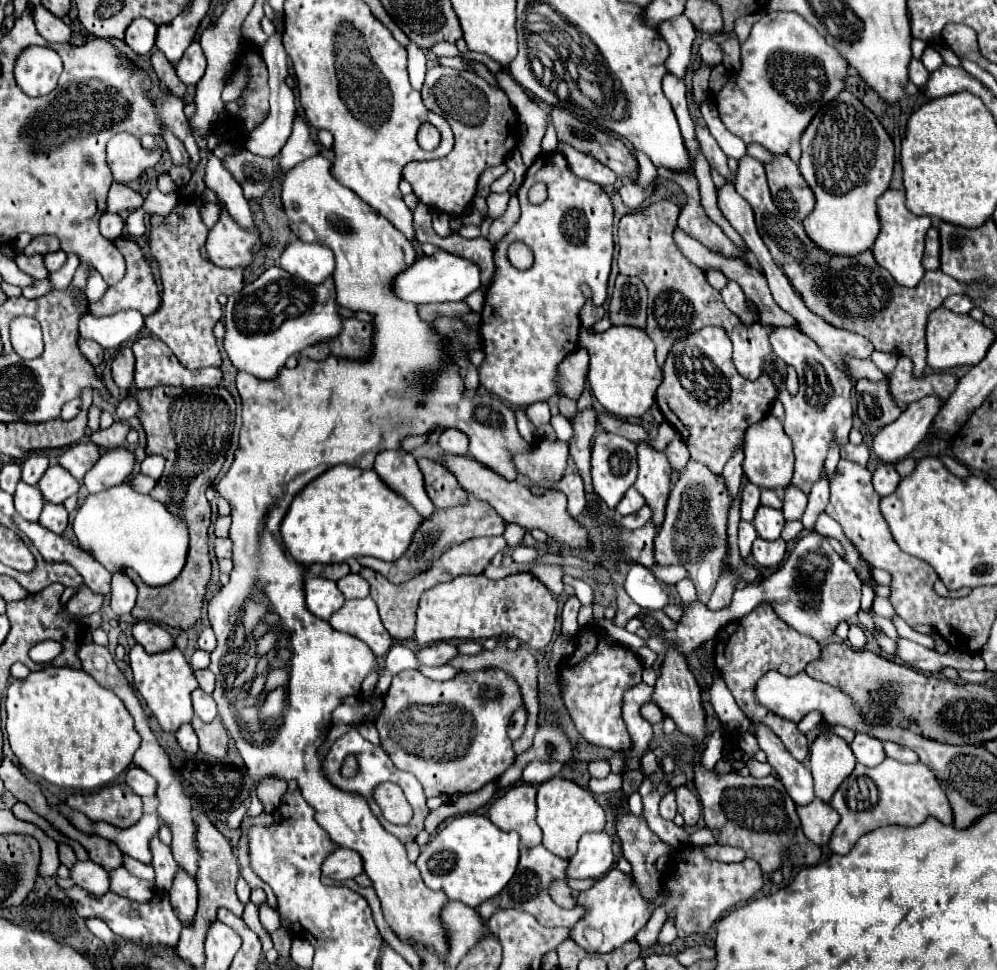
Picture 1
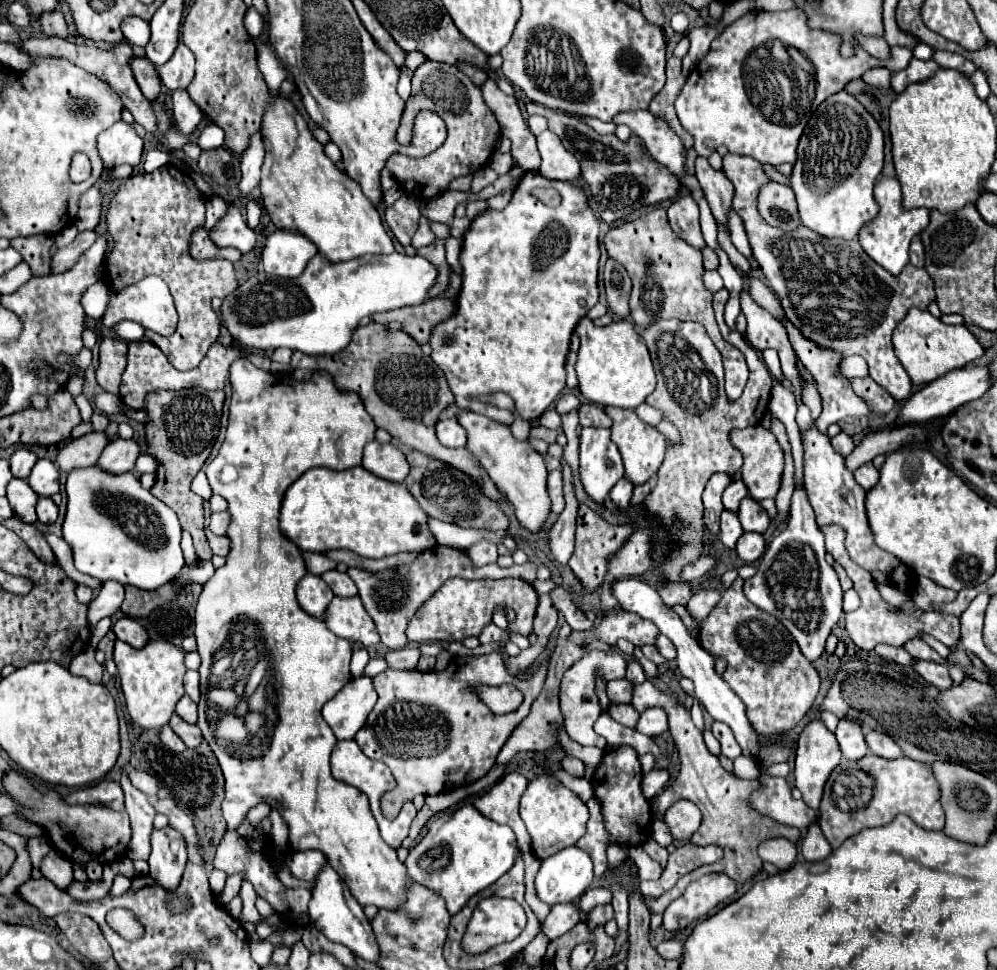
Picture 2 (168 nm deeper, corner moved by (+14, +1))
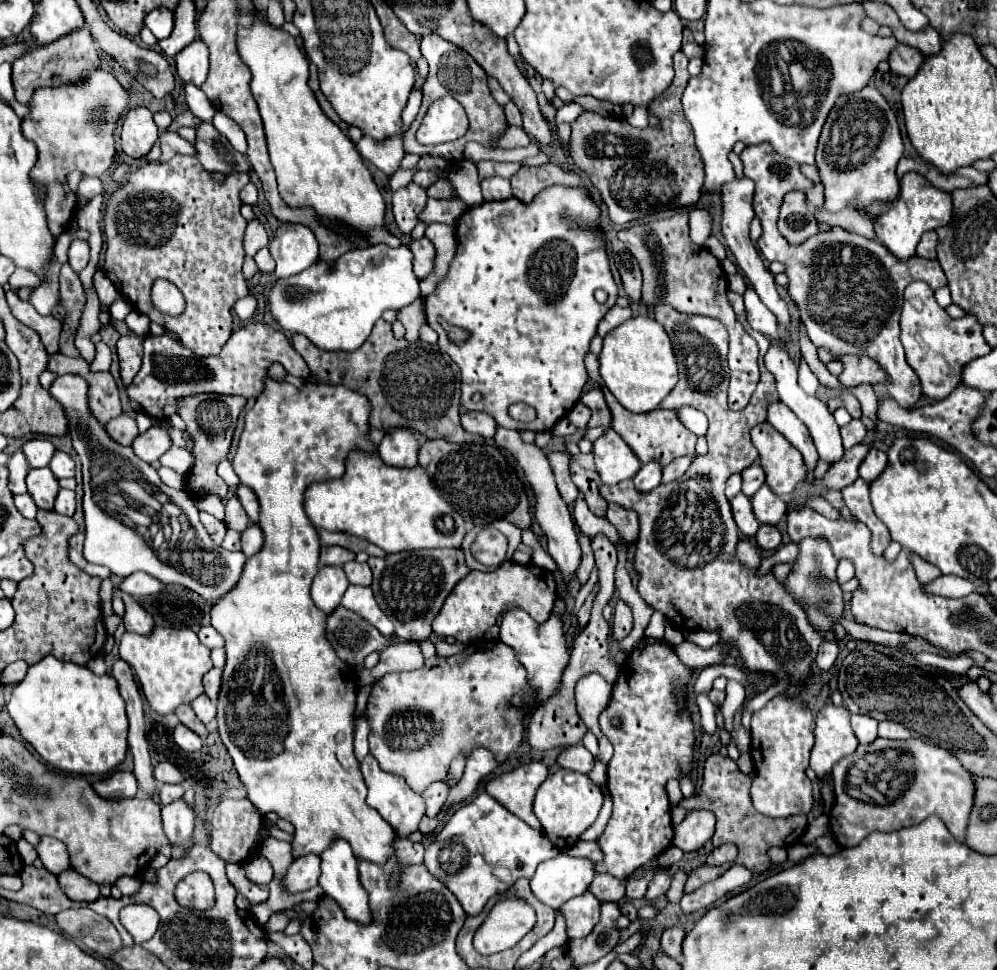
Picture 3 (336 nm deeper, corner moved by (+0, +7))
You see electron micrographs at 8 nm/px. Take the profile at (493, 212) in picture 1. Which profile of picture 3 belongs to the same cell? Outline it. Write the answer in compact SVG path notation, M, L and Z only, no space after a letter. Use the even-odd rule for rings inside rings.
M461 160L457 168L451 170L449 180L455 188L455 194L469 206L479 206L483 202L479 188L478 170L476 164L469 160Z

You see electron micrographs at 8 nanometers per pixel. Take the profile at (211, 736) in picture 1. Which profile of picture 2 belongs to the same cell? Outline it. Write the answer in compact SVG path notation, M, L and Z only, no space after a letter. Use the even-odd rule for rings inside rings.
M173 714L169 726L173 726L173 730L177 730L177 736L183 738L187 748L197 748L201 744L201 740L203 740L201 730L195 724L189 724L189 722L181 720L177 714Z

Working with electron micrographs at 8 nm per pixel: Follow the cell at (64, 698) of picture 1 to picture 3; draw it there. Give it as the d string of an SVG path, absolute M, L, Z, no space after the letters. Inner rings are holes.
M47 656L41 662L29 666L25 680L13 688L7 710L21 736L39 752L45 762L57 770L69 774L109 774L125 760L129 722L119 688L109 674L97 676L85 666L75 666L71 662L61 662L55 656Z

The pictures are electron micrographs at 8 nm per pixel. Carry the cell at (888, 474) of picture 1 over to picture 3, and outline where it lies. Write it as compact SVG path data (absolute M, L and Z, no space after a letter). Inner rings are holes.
M871 448L871 452L867 452L867 456L863 458L863 464L859 466L859 476L865 482L873 482L883 472L885 466L887 466L887 454Z

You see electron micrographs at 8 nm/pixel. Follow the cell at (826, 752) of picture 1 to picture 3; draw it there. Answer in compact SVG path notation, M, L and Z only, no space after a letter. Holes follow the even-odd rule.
M825 704L815 718L815 746L811 750L811 768L821 780L831 772L833 764L843 756L855 752L857 738L849 724L849 710L845 706Z

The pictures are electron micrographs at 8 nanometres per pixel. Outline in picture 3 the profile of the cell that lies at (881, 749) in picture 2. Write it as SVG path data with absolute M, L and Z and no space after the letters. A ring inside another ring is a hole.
M879 722L879 736L891 740L907 740L911 738L911 732L899 722Z

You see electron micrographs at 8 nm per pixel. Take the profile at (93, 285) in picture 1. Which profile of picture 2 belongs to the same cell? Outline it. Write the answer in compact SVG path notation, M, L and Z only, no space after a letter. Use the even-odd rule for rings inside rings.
M95 282L81 296L83 310L93 320L99 320L103 316L105 308L107 308L107 302L109 302L109 288L105 286L105 282Z

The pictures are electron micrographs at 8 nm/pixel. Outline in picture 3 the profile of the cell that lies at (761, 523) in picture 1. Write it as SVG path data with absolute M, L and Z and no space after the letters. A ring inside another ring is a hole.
M767 484L759 488L751 500L753 500L753 512L761 524L777 524L785 516L787 510L785 500L775 492L771 492Z

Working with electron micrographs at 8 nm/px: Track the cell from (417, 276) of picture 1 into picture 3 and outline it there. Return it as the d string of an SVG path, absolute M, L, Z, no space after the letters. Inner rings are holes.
M376 244L367 248L357 248L357 250L351 250L351 252L343 254L343 256L335 262L335 266L333 266L331 270L329 270L329 266L327 266L325 262L319 260L319 262L315 262L311 268L303 270L303 272L297 274L297 276L291 276L291 278L287 278L287 280L277 280L275 286L273 286L273 290L271 290L271 298L269 298L269 300L271 300L273 318L279 322L279 326L281 326L283 330L301 332L301 334L305 334L315 346L319 346L319 348L323 348L323 350L345 350L345 352L349 352L349 350L357 350L357 348L367 340L367 336L371 334L373 324L381 318L383 310L387 310L387 308L401 310L401 308L409 306L413 300L417 300L417 298L413 298L413 296L419 296L419 280L417 280L415 274L413 274L413 254L411 254L409 248L405 248L405 246L391 248L386 244Z

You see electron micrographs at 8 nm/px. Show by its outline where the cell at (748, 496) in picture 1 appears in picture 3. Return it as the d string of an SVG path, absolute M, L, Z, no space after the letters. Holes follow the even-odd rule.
M753 464L741 472L741 478L743 478L743 494L751 498L763 486L765 472L759 464Z

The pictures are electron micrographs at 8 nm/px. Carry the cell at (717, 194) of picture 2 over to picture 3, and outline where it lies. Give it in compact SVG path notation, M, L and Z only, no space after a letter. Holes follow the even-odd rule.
M745 176L741 180L731 180L731 182L727 182L727 184L721 186L721 196L723 196L723 236L725 236L725 244L733 252L737 266L743 270L743 274L753 284L753 288L759 294L761 302L777 316L777 322L781 324L781 328L787 330L789 328L787 302L779 296L779 292L775 288L773 274L767 270L761 254L757 252L757 248L749 240L749 224L751 224L751 220L755 216L753 206L751 206L751 200L753 200L753 182L749 178L745 178Z

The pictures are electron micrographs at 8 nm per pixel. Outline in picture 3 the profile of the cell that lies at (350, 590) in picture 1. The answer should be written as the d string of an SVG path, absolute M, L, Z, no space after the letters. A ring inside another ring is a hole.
M349 562L347 566L343 566L347 578L351 584L361 584L361 586L369 586L371 584L371 568L367 564L359 564L359 562Z

